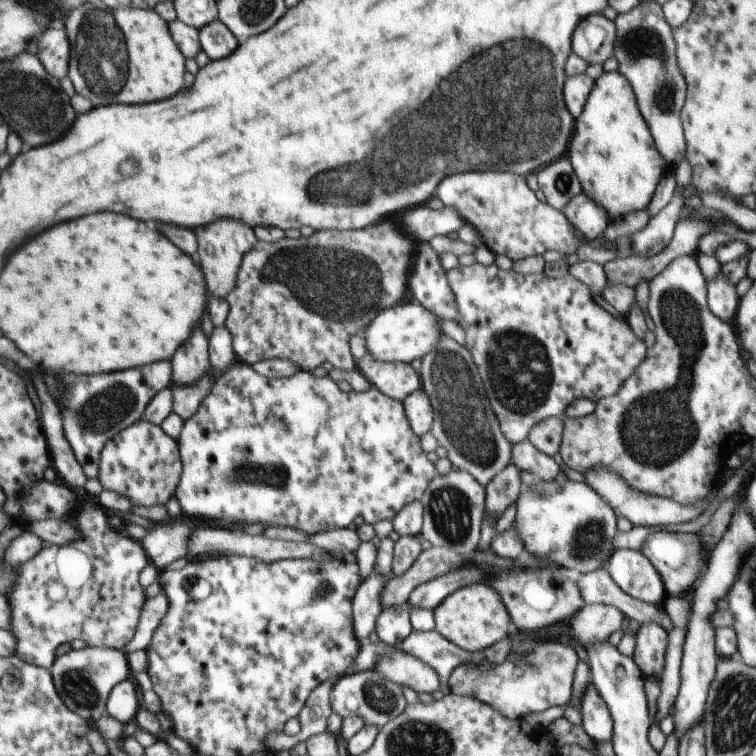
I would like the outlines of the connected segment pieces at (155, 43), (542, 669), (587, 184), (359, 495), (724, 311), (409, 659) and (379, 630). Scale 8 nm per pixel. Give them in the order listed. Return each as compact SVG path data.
M90 2L76 8L68 17L65 27L71 38L73 53L71 73L76 92L92 100L96 106L104 104L150 104L168 100L180 94L184 86L184 55L172 34L170 23L156 9L140 9L124 6L112 12L96 10Z
M546 641L538 644L532 652L528 652L520 664L516 665L507 658L502 665L482 663L481 665L466 663L452 672L452 692L458 696L476 698L487 705L492 705L494 710L504 714L510 720L524 719L525 716L534 712L543 712L550 706L564 706L570 696L572 696L572 680L578 662L578 652L574 652L575 647L564 644L560 641Z
M603 71L594 81L578 118L578 128L568 156L583 193L608 211L610 225L616 216L646 208L660 178L666 172L673 172L652 140L630 82L618 71Z
M237 362L225 373L215 380L213 388L202 400L196 414L186 420L183 432L180 433L180 456L182 472L180 486L177 490L183 516L200 518L206 522L220 522L216 526L224 526L224 529L232 528L236 524L255 524L260 522L264 528L294 528L302 530L306 534L313 535L339 528L351 528L358 516L362 516L368 524L376 524L381 520L392 520L406 504L419 501L430 481L437 474L435 465L426 457L422 450L420 437L414 434L410 428L410 422L406 416L405 407L401 401L382 394L376 387L371 387L366 392L343 392L336 382L328 374L309 373L298 371L294 376L286 378L266 378L258 374L252 365Z
M722 271L712 280L708 280L708 302L711 304L712 314L723 319L724 322L734 323L739 297L736 286L722 274Z
M404 650L390 652L384 658L378 658L374 670L384 678L417 693L430 694L440 688L440 678L433 667Z
M406 603L382 609L376 620L375 631L380 640L388 646L402 644L402 640L406 640L413 631Z

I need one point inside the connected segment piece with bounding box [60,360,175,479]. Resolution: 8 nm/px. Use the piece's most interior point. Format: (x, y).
(96, 409)

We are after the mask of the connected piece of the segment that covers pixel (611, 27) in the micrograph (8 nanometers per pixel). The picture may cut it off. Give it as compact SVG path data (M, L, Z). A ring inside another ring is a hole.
M602 13L584 18L574 32L572 52L588 62L589 65L603 64L613 56L617 30L615 21Z

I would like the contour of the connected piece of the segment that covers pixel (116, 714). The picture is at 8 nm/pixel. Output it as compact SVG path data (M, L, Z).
M134 678L125 680L122 684L116 686L109 700L108 714L126 725L136 721L141 709L137 685Z

